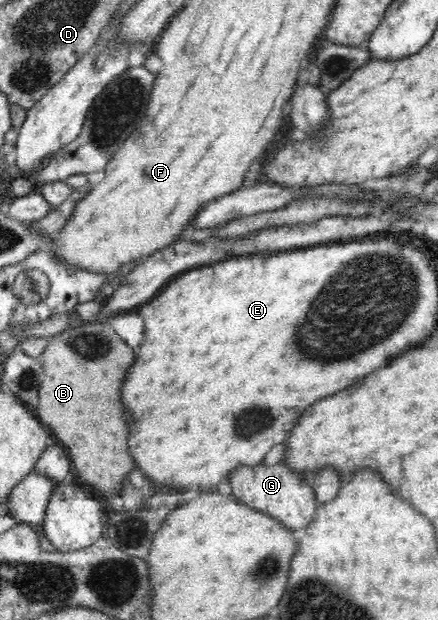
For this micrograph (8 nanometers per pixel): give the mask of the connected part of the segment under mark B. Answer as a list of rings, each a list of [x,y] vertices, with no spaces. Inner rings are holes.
[[[99,320],[69,326],[62,333],[53,335],[40,359],[45,372],[39,384],[39,404],[34,413],[48,428],[55,442],[65,446],[70,454],[70,460],[75,463],[79,478],[93,485],[107,498],[120,497],[129,480],[129,474],[137,469],[130,450],[133,414],[123,404],[123,396],[121,396],[125,378],[129,374],[129,368],[135,364],[137,354],[133,352],[133,348],[127,346],[125,339],[121,338],[107,323]]]

